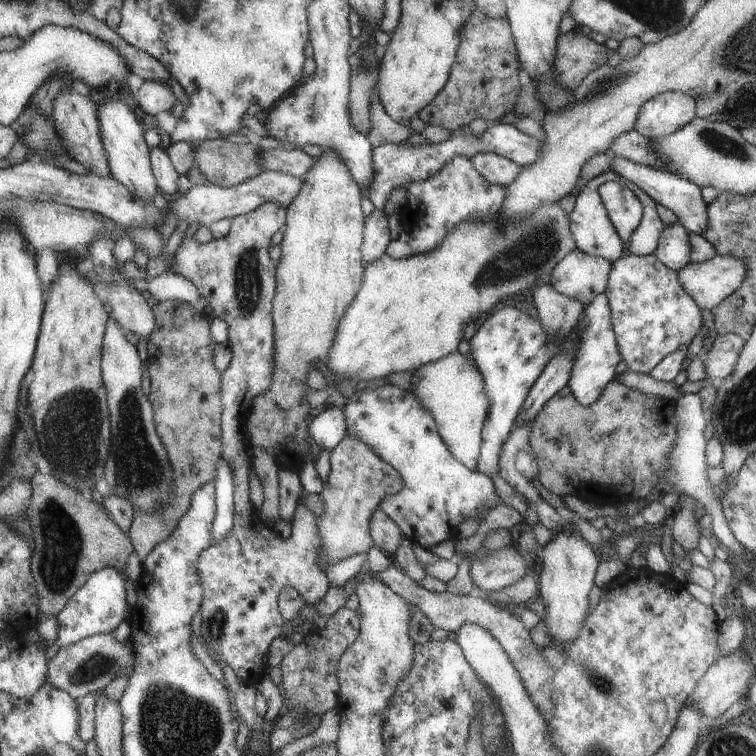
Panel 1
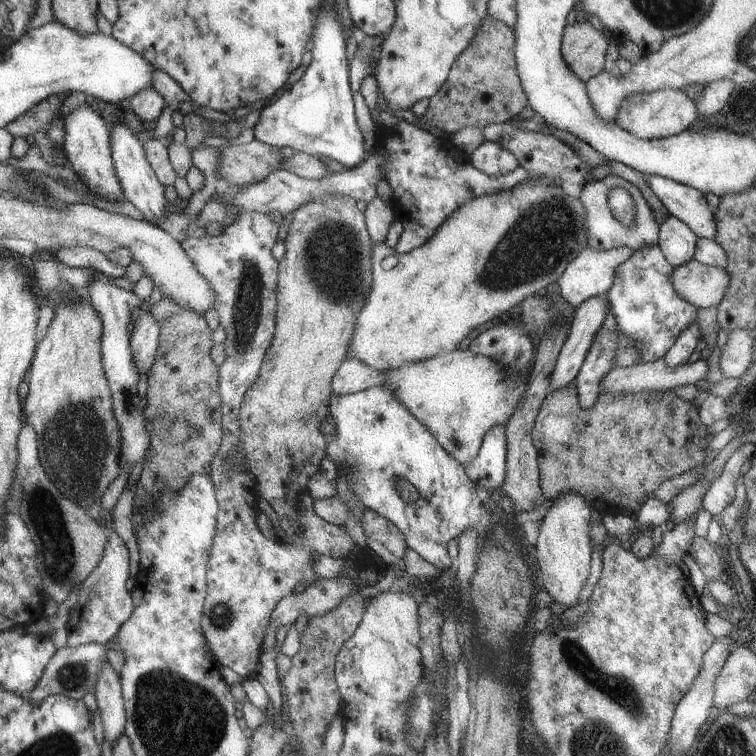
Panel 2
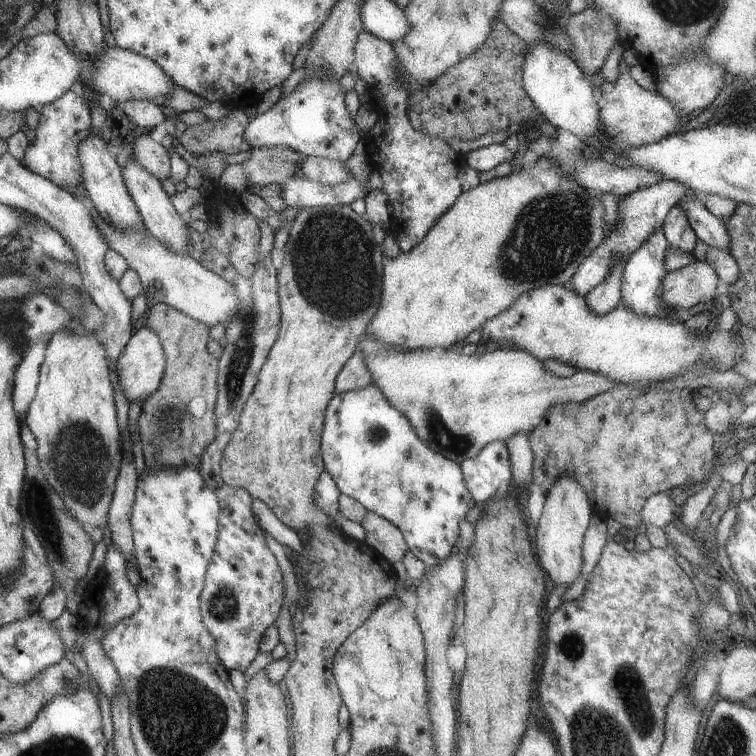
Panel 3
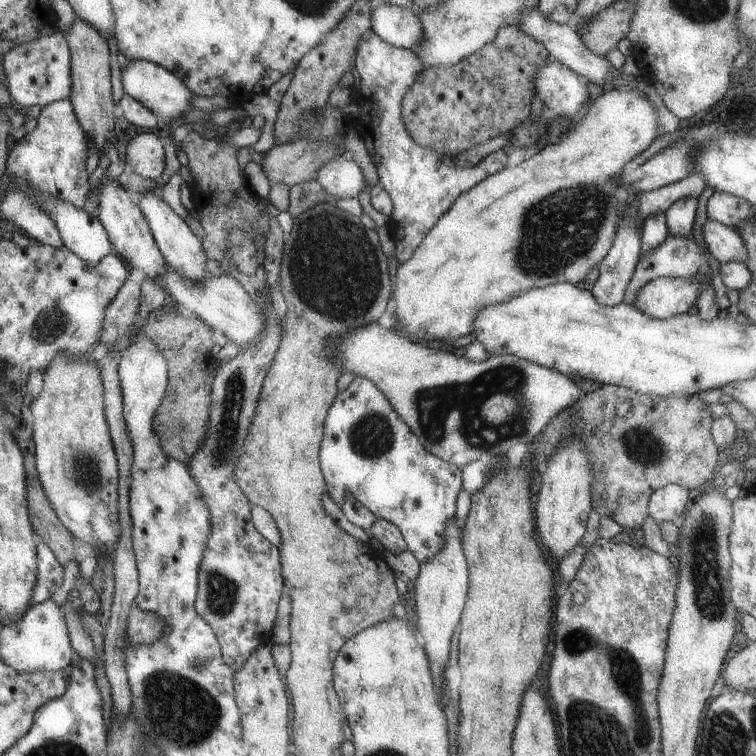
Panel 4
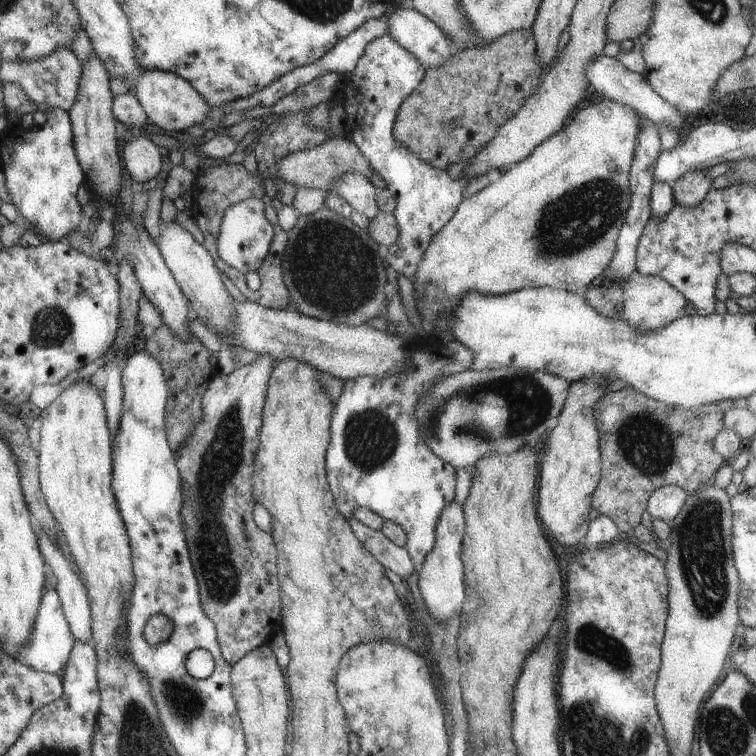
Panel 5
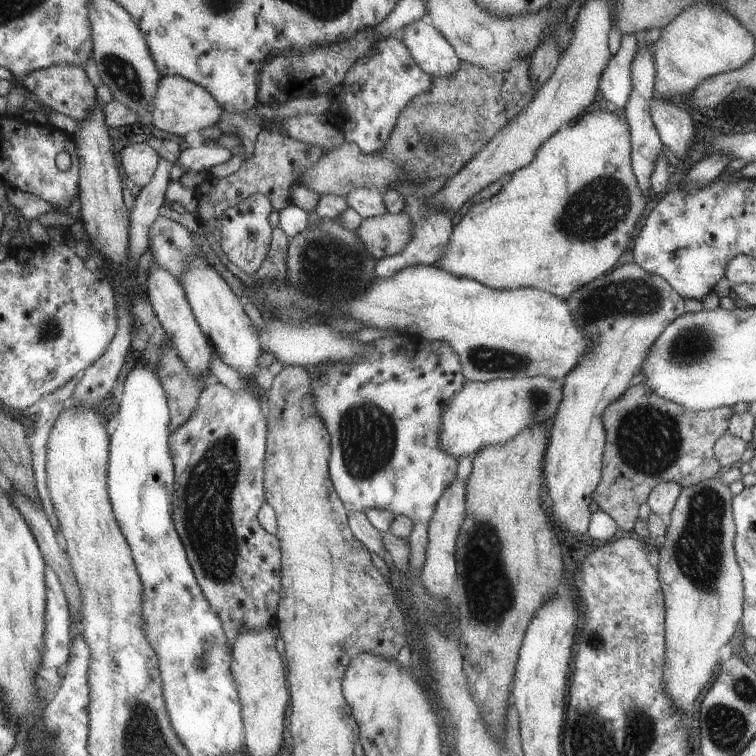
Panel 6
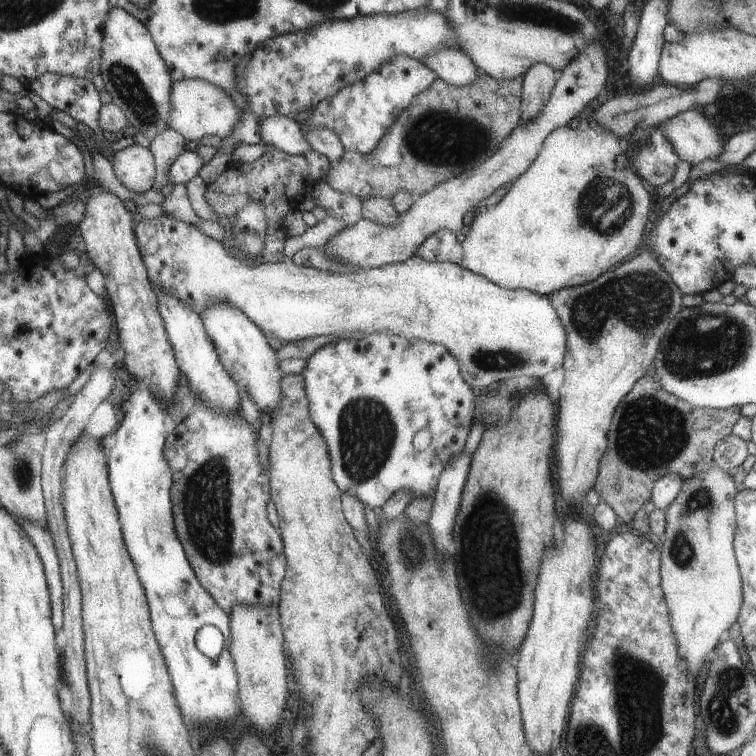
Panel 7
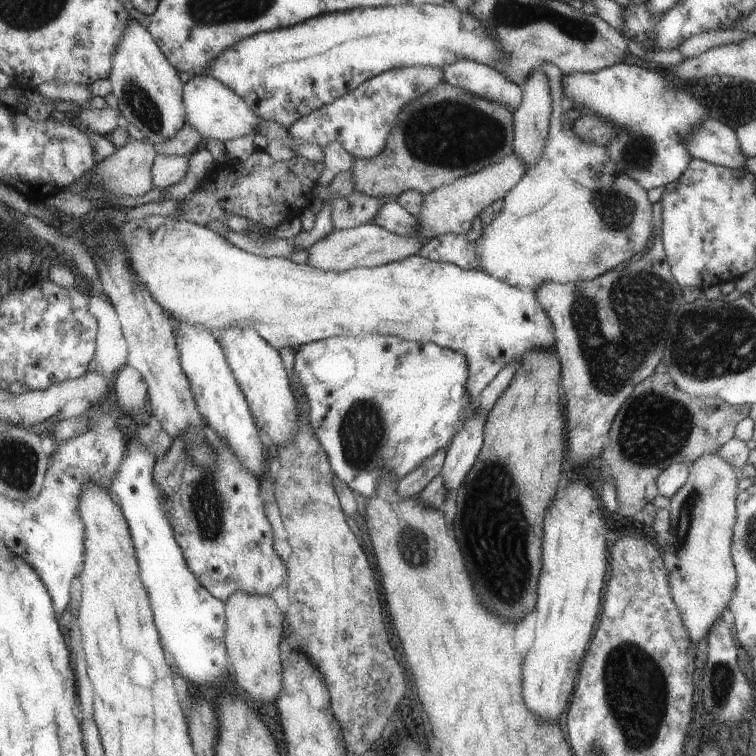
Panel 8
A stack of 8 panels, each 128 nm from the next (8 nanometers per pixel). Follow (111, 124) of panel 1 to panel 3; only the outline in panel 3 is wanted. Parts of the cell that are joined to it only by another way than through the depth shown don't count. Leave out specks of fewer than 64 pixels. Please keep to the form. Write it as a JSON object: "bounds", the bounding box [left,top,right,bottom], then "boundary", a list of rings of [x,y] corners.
{"bounds":[123,157,189,256],"boundary":[[[131,157],[123,164],[123,180],[126,181],[127,192],[134,198],[134,202],[138,207],[139,216],[143,220],[146,231],[153,236],[153,238],[157,238],[169,252],[189,256],[189,248],[187,248],[189,231],[185,230],[183,220],[179,218],[179,214],[177,214],[175,208],[171,206],[169,195],[163,192],[159,180],[152,174],[149,174],[145,168],[141,168]]]}

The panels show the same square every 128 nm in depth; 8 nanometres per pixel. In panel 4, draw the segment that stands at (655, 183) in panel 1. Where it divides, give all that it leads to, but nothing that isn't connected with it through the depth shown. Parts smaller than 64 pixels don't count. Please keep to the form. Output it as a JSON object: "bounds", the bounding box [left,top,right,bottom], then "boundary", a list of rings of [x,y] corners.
{"bounds":[701,219,747,262],"boundary":[[[705,219],[701,232],[704,244],[707,244],[711,256],[723,262],[740,262],[747,258],[747,250],[735,229],[729,228],[719,222]]]}

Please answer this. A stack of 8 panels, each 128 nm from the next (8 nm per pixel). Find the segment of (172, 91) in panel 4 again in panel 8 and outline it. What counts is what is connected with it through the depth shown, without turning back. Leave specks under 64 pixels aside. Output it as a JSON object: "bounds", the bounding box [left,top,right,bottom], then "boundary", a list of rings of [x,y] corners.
{"bounds":[182,75,261,142],"boundary":[[[197,75],[182,83],[183,108],[186,113],[186,123],[199,132],[204,139],[225,142],[232,138],[240,138],[255,134],[255,126],[261,118],[255,114],[254,109],[246,104],[242,97],[237,96],[227,85],[211,76]]]}

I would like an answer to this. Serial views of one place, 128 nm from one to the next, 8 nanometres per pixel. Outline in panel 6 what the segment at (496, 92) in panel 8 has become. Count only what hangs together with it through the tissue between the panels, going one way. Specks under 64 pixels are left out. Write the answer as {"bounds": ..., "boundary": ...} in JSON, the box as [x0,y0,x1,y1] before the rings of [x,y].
{"bounds":[398,19,459,78],"boundary":[[[428,19],[409,22],[400,28],[398,35],[402,43],[410,49],[410,55],[432,78],[455,76],[459,59],[454,47],[432,25]]]}

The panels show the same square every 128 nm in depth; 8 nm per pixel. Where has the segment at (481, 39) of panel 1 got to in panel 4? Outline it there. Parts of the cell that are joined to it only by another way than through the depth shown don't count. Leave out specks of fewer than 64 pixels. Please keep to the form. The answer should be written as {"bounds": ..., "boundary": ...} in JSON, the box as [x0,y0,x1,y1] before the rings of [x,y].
{"bounds":[402,25,547,157],"boundary":[[[516,25],[502,26],[490,43],[455,64],[422,70],[402,97],[405,130],[418,145],[450,157],[509,132],[529,117],[535,74],[547,59],[541,42],[525,36]]]}

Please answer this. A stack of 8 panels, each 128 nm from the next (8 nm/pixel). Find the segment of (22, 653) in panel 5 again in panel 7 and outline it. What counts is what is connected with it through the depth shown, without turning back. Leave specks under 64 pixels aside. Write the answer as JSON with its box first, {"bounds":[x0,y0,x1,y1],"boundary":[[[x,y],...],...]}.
{"bounds":[17,519,61,630],"boundary":[[[17,519],[17,524],[27,534],[31,544],[34,544],[35,552],[38,552],[39,560],[42,560],[47,586],[50,588],[51,620],[55,630],[59,630],[61,628],[61,580],[59,580],[59,564],[57,564],[53,538],[47,528],[41,528],[35,522],[31,524],[27,520],[23,522],[23,520]]]}

